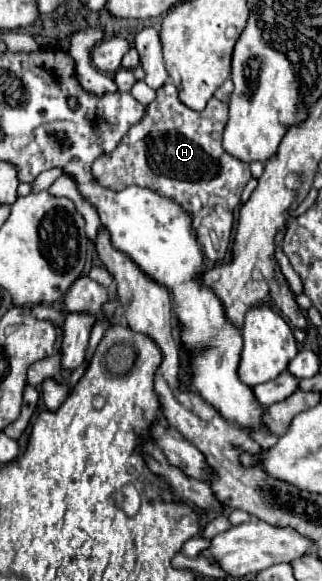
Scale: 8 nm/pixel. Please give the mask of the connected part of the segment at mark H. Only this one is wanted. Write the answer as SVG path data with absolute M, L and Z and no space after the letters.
M167 82L163 88L157 90L157 98L147 106L145 118L139 124L129 128L129 132L121 138L121 144L113 152L101 154L91 166L93 178L105 188L121 190L131 184L137 184L137 186L151 188L151 190L159 192L161 196L169 196L175 202L179 202L187 212L193 214L193 228L203 244L205 256L211 262L223 262L227 256L227 248L231 242L231 230L233 230L233 222L235 222L233 212L239 204L245 184L251 180L249 164L233 158L221 146L223 130L225 130L225 124L229 118L227 114L229 114L227 104L217 98L211 98L207 108L201 112L187 108L185 104L181 104L181 100L177 96L177 88L171 82Z

